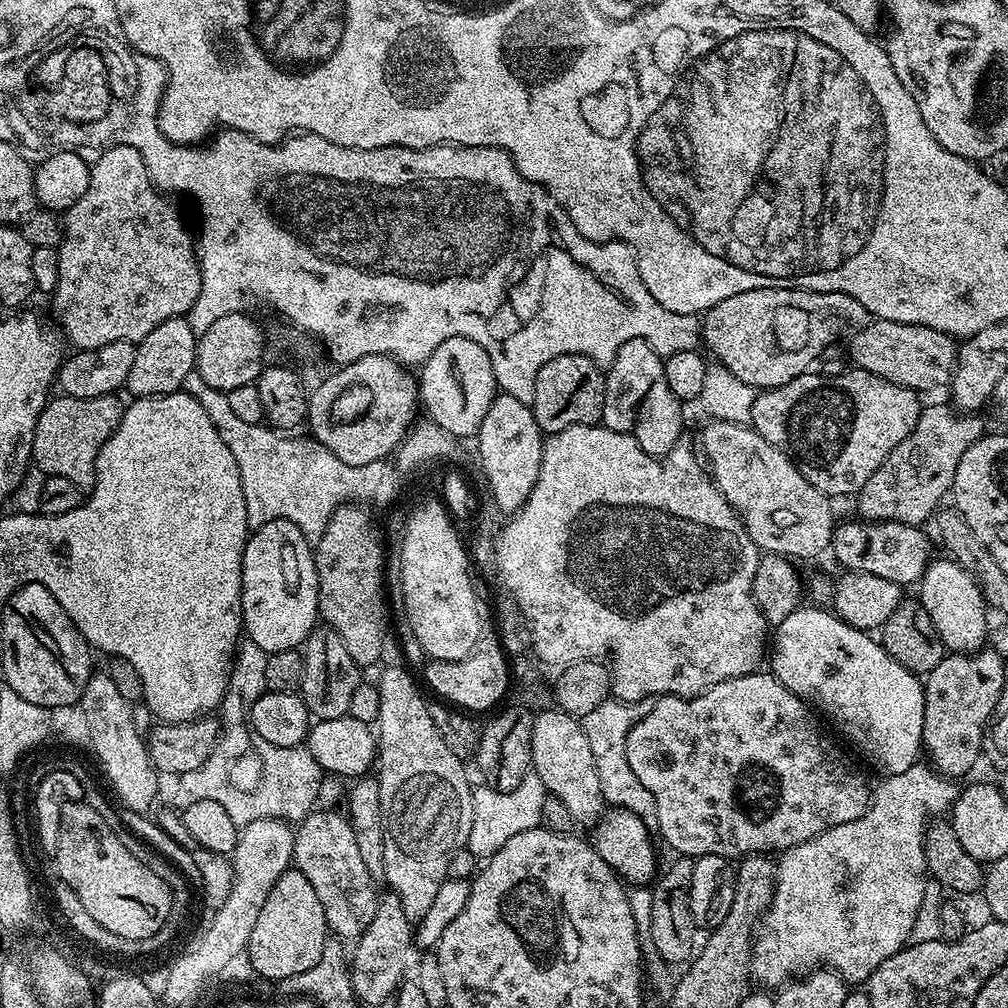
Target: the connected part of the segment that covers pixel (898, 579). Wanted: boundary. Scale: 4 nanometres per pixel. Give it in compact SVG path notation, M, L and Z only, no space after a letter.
M863 518L855 519L849 524L837 523L832 534L830 552L831 555L836 555L841 569L878 574L878 578L886 578L886 582L894 582L901 586L915 585L923 578L934 556L932 544L928 541L923 527L889 520L869 522Z

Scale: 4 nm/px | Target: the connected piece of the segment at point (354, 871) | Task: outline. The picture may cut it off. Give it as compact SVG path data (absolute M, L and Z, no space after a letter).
M313 810L299 821L294 832L292 864L306 874L306 882L314 886L314 894L318 894L318 902L322 902L326 914L329 933L341 941L352 942L366 931L374 918L377 885L366 870L366 862L362 862L358 841L354 839L347 815L320 811Z

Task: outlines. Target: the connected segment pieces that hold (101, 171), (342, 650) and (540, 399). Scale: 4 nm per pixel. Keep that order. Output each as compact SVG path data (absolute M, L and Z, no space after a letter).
M114 145L90 164L88 173L90 182L86 194L62 216L64 238L58 249L58 286L50 296L52 308L73 349L97 348L110 342L137 345L150 330L162 326L162 322L187 317L194 302L198 302L202 274L196 260L194 236L188 233L183 218L168 208L138 150Z
M317 626L304 640L302 655L304 665L298 694L306 702L309 713L316 720L347 716L350 697L362 682L362 670L354 662L354 658L350 658L346 646L342 646L342 638L338 638L338 634L332 628Z
M566 354L546 362L534 382L531 410L540 431L551 434L579 424L600 424L604 414L605 373L590 358Z

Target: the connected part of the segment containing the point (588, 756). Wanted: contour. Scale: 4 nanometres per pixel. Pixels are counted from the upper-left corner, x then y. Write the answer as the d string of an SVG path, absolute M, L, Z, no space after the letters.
M549 706L535 713L532 722L532 766L531 771L542 778L545 793L562 798L566 810L570 810L573 821L580 820L587 826L595 825L605 811L606 803L599 792L598 775L590 743L577 717Z

